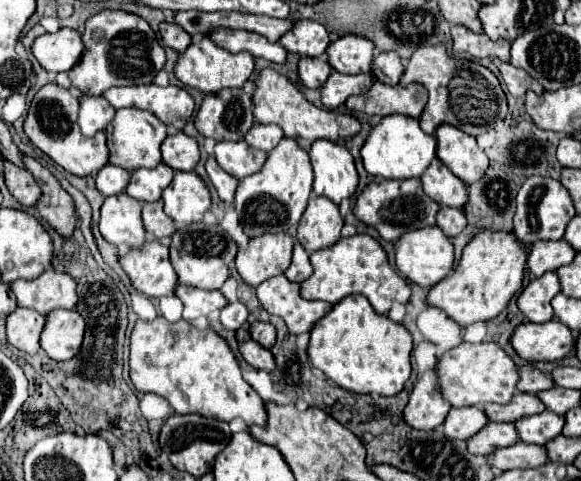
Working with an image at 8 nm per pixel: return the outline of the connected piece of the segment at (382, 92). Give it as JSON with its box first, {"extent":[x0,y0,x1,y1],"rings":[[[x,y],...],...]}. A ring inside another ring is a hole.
{"extent":[345,82,428,118],"rings":[[[374,82],[366,94],[351,96],[345,105],[351,111],[366,112],[368,116],[388,116],[388,114],[406,114],[420,118],[428,100],[428,92],[422,84],[410,86],[386,86]]]}

